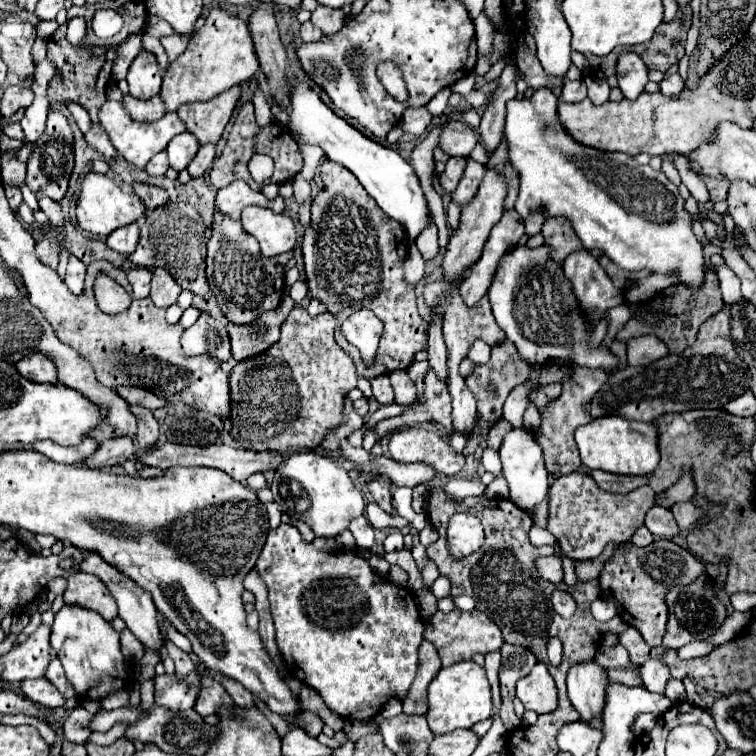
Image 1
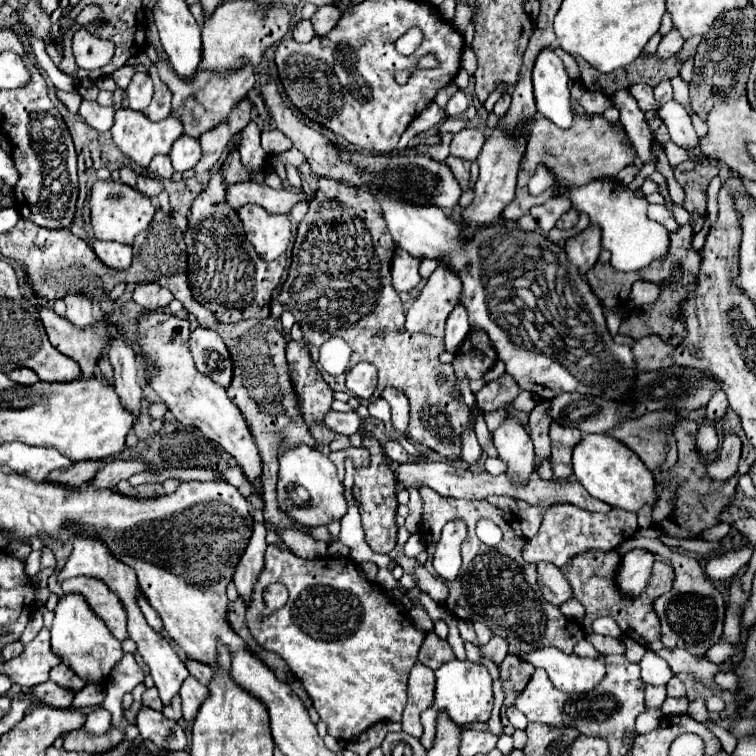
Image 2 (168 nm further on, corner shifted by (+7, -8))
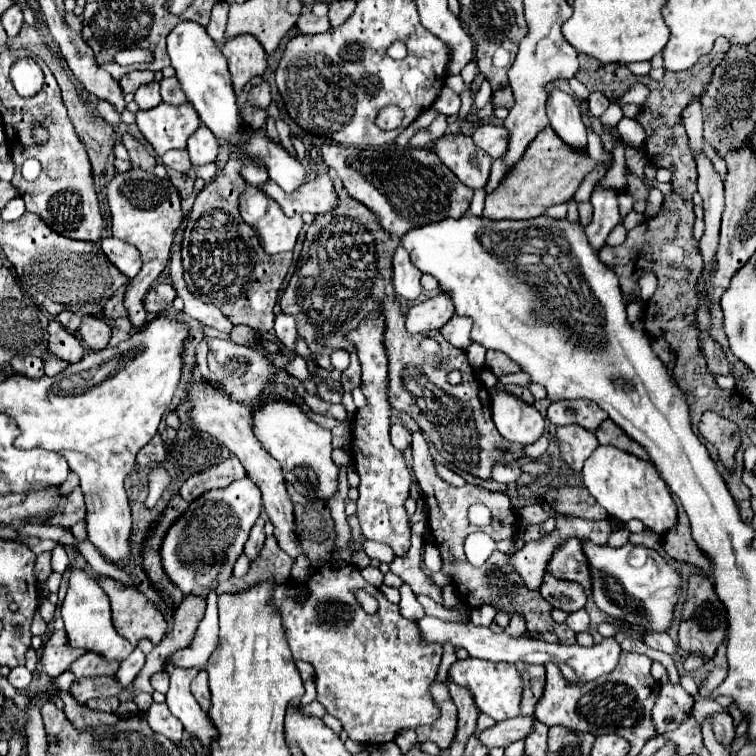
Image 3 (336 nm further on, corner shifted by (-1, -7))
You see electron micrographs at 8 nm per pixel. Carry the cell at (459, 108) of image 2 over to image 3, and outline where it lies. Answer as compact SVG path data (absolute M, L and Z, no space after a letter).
M444 87L444 91L440 91L440 95L436 97L436 103L432 103L432 109L436 113L444 113L444 115L456 115L460 111L460 95L454 93L452 89Z

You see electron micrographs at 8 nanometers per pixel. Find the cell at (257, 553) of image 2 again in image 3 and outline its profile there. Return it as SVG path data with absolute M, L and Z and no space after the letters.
M260 517L256 521L256 525L252 527L250 537L246 541L246 547L244 547L244 553L250 557L250 561L254 561L258 557L258 553L260 553L260 549L264 545L264 539L266 539L266 535L264 535L264 519Z

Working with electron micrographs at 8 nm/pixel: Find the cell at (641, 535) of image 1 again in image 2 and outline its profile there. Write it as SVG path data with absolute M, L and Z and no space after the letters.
M634 548L622 556L620 570L616 574L616 584L626 596L638 596L652 572L654 554L642 548Z

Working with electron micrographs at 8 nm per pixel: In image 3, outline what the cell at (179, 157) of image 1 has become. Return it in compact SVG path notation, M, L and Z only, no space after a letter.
M204 125L198 127L190 139L188 139L188 153L190 153L190 161L194 167L198 165L206 165L206 163L212 163L216 161L218 157L218 151L220 151L220 145L218 145L218 139L212 135L212 131L208 131Z

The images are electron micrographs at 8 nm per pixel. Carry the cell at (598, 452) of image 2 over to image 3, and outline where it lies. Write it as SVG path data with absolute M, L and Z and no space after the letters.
M600 445L584 463L582 469L584 485L592 497L608 511L610 517L618 521L640 519L646 529L664 537L678 523L676 503L666 487L666 483L656 475L656 469L650 461L642 461L634 455L628 455L616 447Z

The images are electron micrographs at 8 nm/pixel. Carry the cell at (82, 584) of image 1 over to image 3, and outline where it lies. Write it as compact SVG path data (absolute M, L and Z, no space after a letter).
M114 579L98 581L112 603L112 619L116 631L134 647L140 639L150 639L154 645L166 635L166 619L158 607L138 589Z

